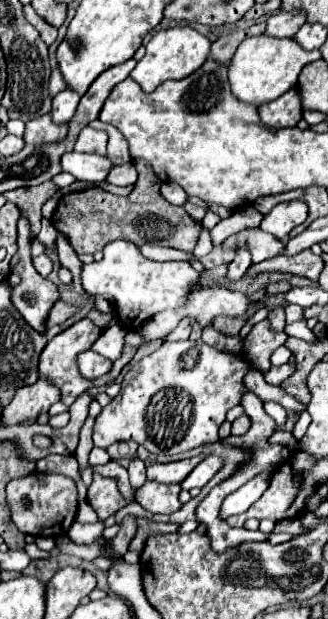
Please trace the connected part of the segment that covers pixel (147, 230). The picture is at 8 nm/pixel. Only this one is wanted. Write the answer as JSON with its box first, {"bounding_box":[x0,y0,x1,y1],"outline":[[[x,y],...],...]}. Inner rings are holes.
{"bounding_box":[52,170,200,254],"outline":[[[144,170],[138,176],[134,190],[128,196],[116,196],[106,192],[104,188],[88,188],[78,192],[68,192],[60,198],[52,222],[54,228],[64,234],[76,254],[94,254],[102,250],[112,240],[128,240],[138,246],[142,244],[156,244],[156,246],[172,246],[180,250],[194,250],[200,224],[194,222],[184,208],[172,206],[160,196],[160,180],[154,172]]]}

